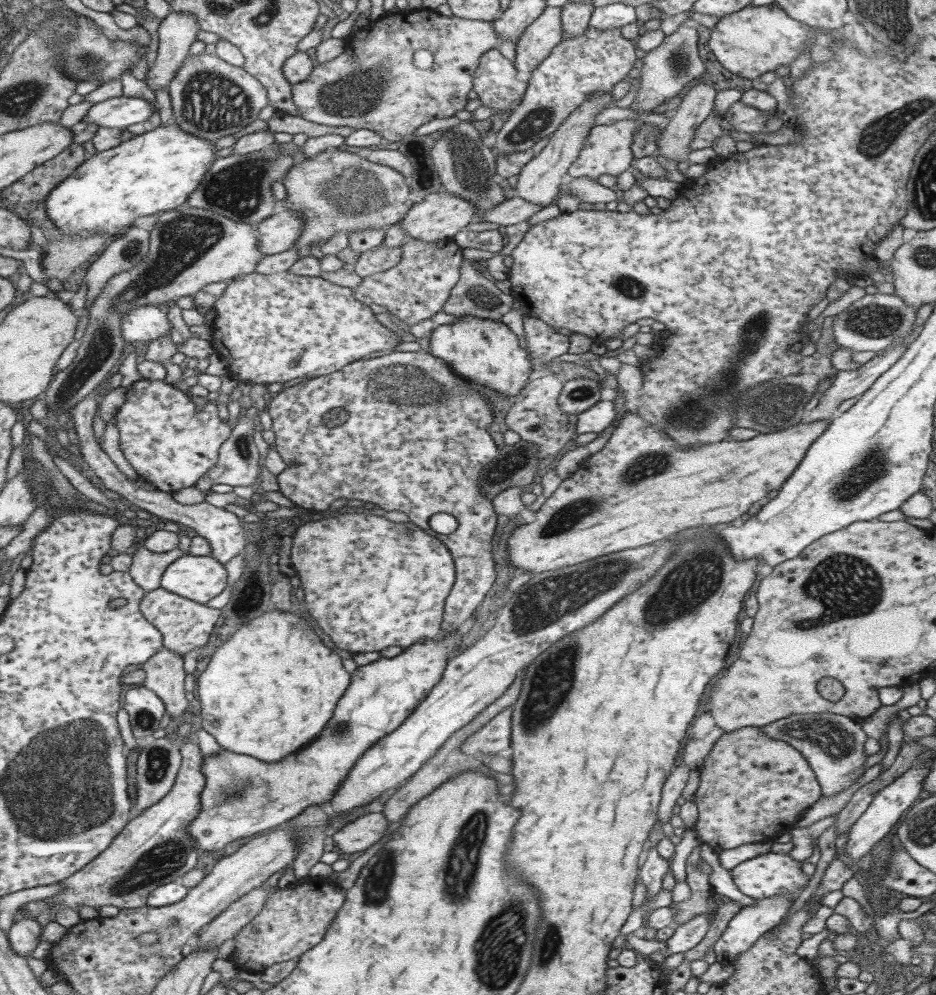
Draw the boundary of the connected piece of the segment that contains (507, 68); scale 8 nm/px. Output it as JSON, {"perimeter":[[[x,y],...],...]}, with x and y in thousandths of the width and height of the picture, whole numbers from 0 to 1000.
{"perimeter":[[[532,48],[520,50],[512,60],[505,75],[505,90],[515,107],[526,109],[528,114],[546,111],[548,103],[560,98],[563,86],[551,80],[553,70]]]}

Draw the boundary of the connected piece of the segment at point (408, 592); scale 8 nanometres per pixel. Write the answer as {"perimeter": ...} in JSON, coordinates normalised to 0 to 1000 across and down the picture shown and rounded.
{"perimeter":[[[363,517],[342,524],[331,521],[314,534],[312,540],[312,569],[321,581],[322,590],[325,589],[329,615],[359,649],[376,657],[404,655],[415,649],[436,651],[448,641],[469,639],[475,603],[485,589],[487,573],[481,553],[466,538],[453,535],[438,524],[421,526],[402,518]]]}

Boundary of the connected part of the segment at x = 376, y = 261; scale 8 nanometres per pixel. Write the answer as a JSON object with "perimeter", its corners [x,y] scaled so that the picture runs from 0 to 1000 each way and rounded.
{"perimeter":[[[406,245],[388,253],[378,267],[378,273],[391,279],[423,267],[428,260],[428,248],[415,249]]]}

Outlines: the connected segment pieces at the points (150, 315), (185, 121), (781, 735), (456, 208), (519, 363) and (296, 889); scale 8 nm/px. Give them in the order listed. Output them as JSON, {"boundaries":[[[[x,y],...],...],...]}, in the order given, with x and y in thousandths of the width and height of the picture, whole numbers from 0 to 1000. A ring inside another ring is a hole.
{"boundaries":[[[[153,306],[136,314],[129,331],[131,339],[140,348],[147,342],[160,344],[178,336],[183,338],[183,326],[178,316],[171,313],[167,307]]],[[[201,54],[194,66],[190,69],[188,77],[181,85],[182,98],[184,98],[184,111],[188,116],[188,125],[199,134],[207,135],[214,140],[232,143],[240,137],[252,135],[262,127],[269,125],[277,119],[278,112],[287,107],[284,88],[270,78],[260,67],[244,64],[231,54]]],[[[885,715],[879,717],[851,718],[824,726],[822,729],[815,730],[814,734],[823,742],[841,746],[862,762],[864,769],[871,776],[873,785],[876,787],[878,793],[876,801],[890,800],[890,798],[895,798],[912,788],[919,789],[921,787],[922,777],[926,774],[923,746],[925,746],[927,740],[922,733],[919,723],[910,723]]],[[[471,191],[456,195],[451,202],[441,205],[428,223],[435,240],[447,239],[451,243],[462,243],[484,239],[488,233],[506,223],[507,217],[509,211],[505,203]]],[[[502,317],[490,318],[485,325],[468,327],[458,338],[459,354],[464,359],[478,364],[478,367],[490,378],[500,384],[515,386],[530,394],[537,394],[541,398],[551,398],[563,386],[568,376],[569,365],[567,359],[560,351],[559,345],[545,330],[536,323],[516,321]]],[[[329,880],[306,893],[292,893],[280,915],[251,941],[247,965],[256,974],[279,979],[292,969],[319,963],[346,943],[369,905],[370,894],[351,881]]]]}

